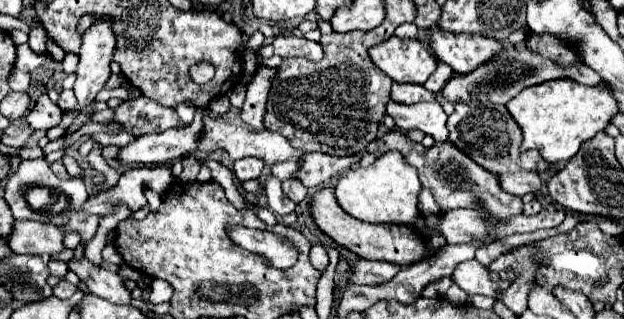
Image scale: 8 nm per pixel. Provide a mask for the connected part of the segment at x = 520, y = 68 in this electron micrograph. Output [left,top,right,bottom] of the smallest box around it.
[443,46,603,104]

